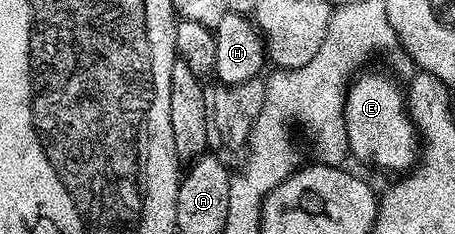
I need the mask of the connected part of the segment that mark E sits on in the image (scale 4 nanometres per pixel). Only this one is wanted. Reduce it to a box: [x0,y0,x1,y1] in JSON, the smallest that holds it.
[345,69,419,173]

